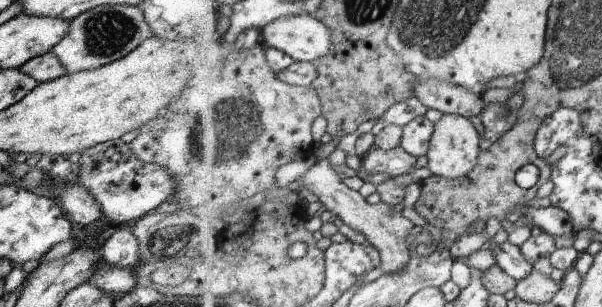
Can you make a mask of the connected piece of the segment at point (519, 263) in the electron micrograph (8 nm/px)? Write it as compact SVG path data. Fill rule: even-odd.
M491 240L485 243L484 248L492 249L500 268L503 268L504 272L513 276L518 282L534 271L533 262L527 260L519 246L511 244L509 240L501 246L493 246L490 242Z

